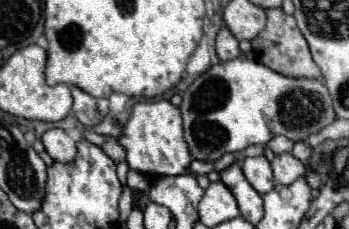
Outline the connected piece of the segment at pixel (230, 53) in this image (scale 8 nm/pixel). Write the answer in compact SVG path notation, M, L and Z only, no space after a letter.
M223 27L223 29L219 31L215 47L217 47L217 57L219 57L221 61L237 59L237 57L241 55L241 51L239 51L239 41L231 35L231 31L229 31L227 27Z

